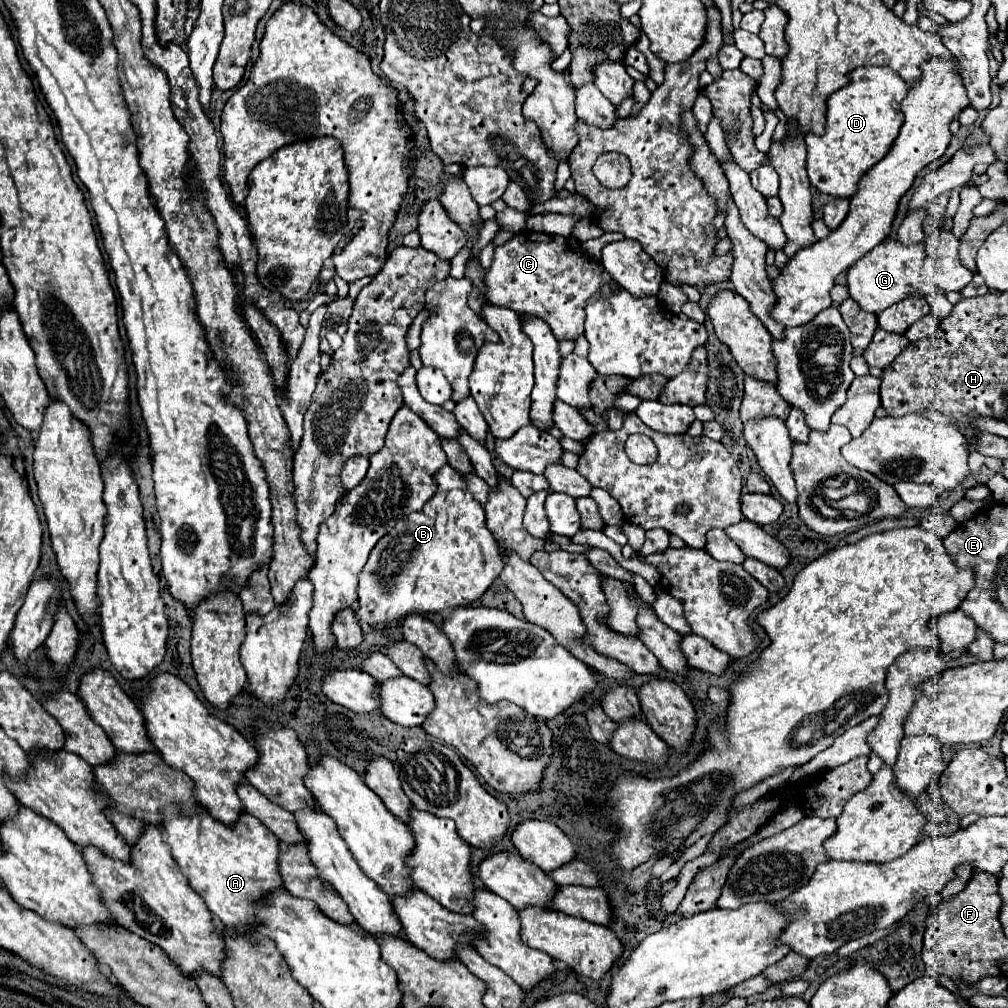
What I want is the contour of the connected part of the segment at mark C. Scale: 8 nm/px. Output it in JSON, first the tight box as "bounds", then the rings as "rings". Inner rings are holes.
{"bounds":[486,232,616,340],"rings":[[[520,232],[512,240],[500,244],[494,252],[494,262],[486,272],[490,302],[512,308],[518,314],[538,316],[550,324],[558,340],[574,340],[584,330],[586,300],[602,284],[616,284],[602,264],[588,258],[578,240],[538,232]]]}

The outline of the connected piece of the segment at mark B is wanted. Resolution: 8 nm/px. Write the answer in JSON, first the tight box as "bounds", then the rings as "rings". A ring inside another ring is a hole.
{"bounds":[356,466,504,624],"rings":[[[446,466],[436,474],[438,490],[436,494],[426,502],[426,506],[420,512],[414,512],[402,520],[400,526],[390,530],[378,546],[374,546],[362,574],[360,574],[360,588],[358,588],[358,598],[360,606],[356,608],[356,618],[358,624],[388,624],[404,614],[412,612],[440,612],[444,608],[458,608],[466,606],[474,600],[478,600],[488,586],[498,578],[498,574],[504,568],[502,556],[498,552],[498,544],[492,536],[492,532],[486,528],[486,518],[482,504],[476,502],[462,482],[462,476]],[[380,562],[390,562],[396,566],[392,572],[380,572]]]}

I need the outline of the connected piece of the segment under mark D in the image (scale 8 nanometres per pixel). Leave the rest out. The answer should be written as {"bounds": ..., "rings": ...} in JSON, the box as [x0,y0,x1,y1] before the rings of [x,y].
{"bounds":[804,66,910,198],"rings":[[[864,66],[864,68],[856,68],[854,72],[850,72],[850,82],[828,98],[826,134],[816,136],[810,132],[804,137],[806,146],[808,146],[810,184],[824,194],[830,194],[836,198],[850,198],[856,192],[860,176],[866,170],[870,170],[876,162],[880,162],[890,150],[892,142],[896,140],[898,130],[904,122],[900,104],[908,96],[908,90],[910,86],[890,66]]]}

